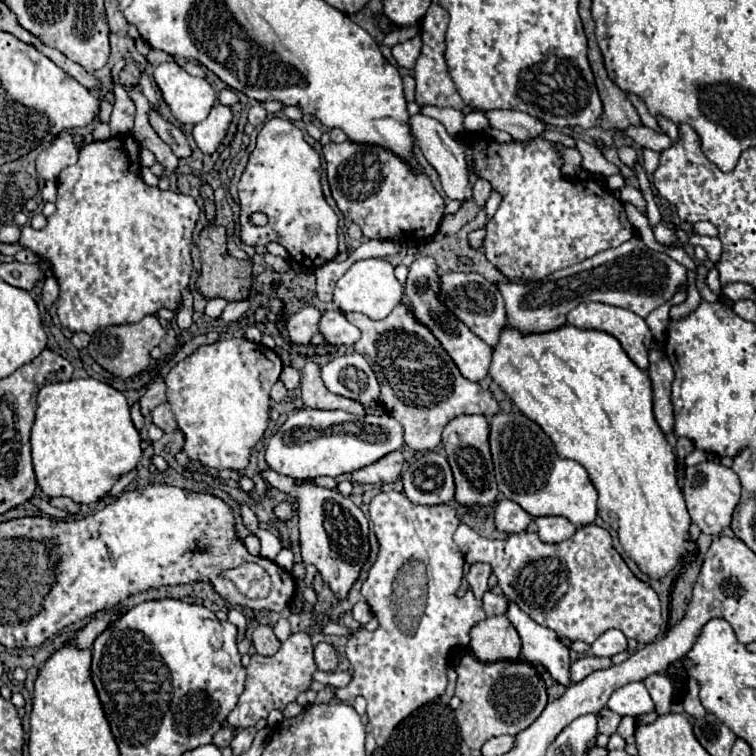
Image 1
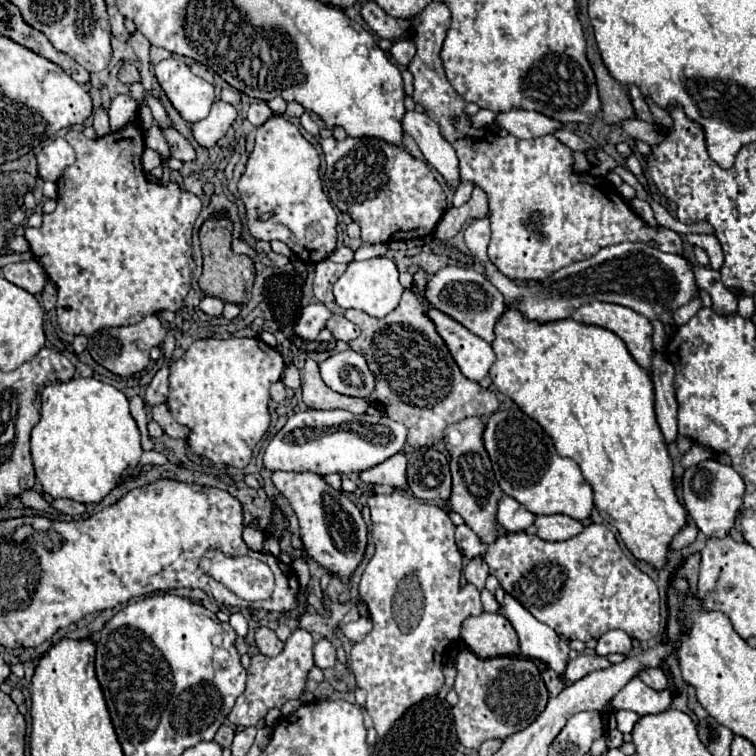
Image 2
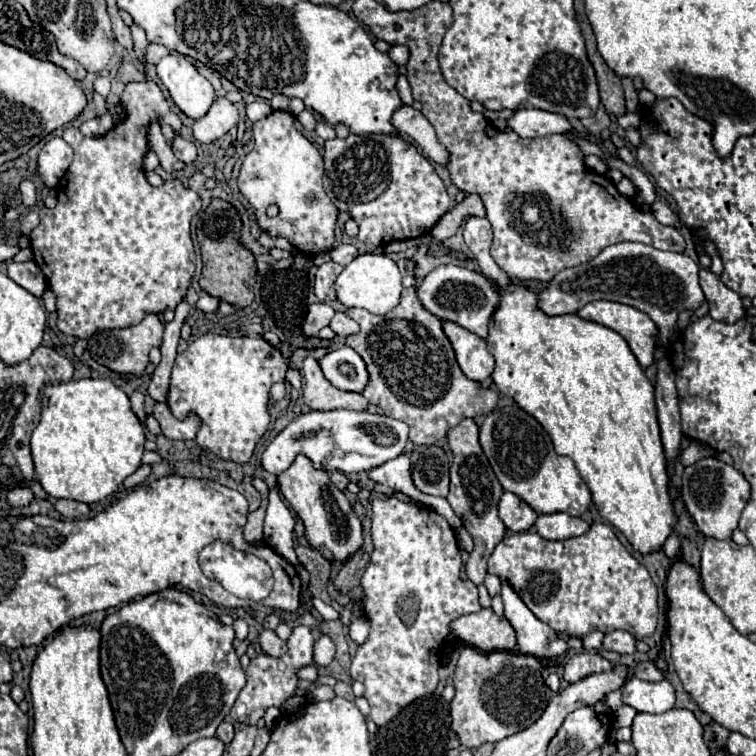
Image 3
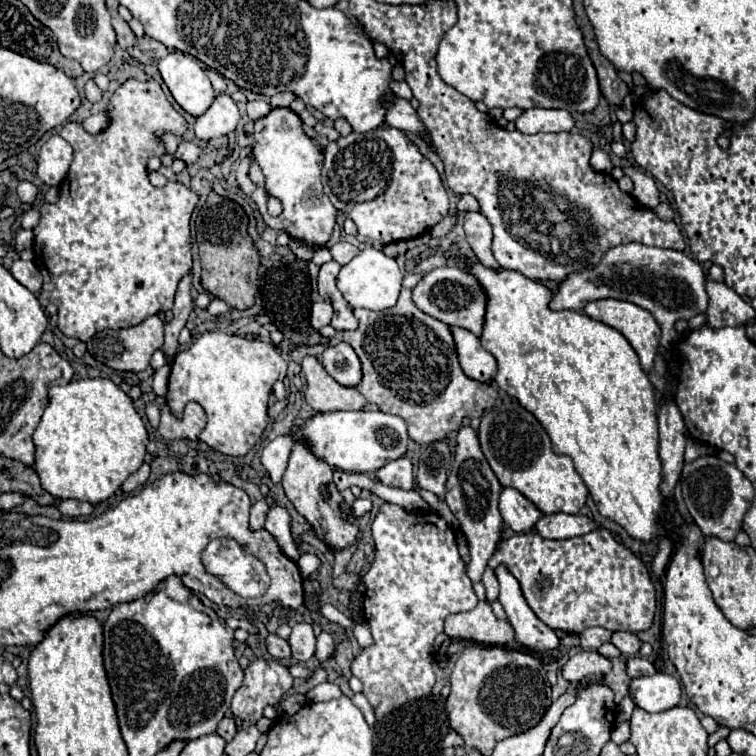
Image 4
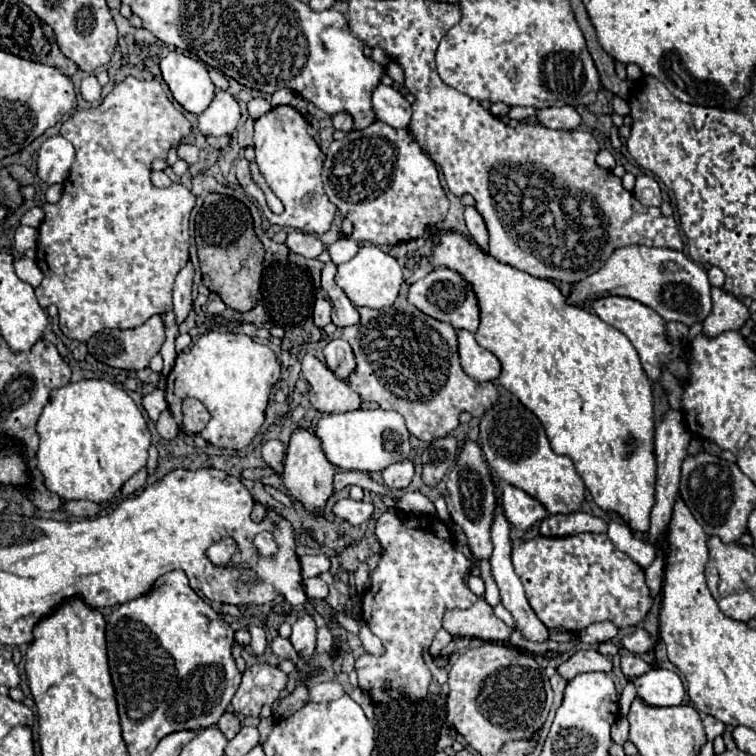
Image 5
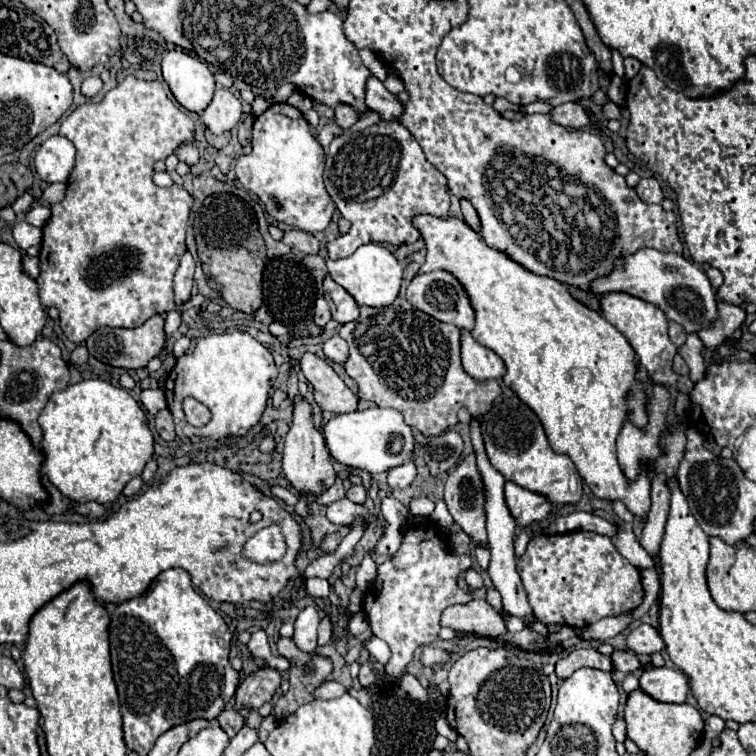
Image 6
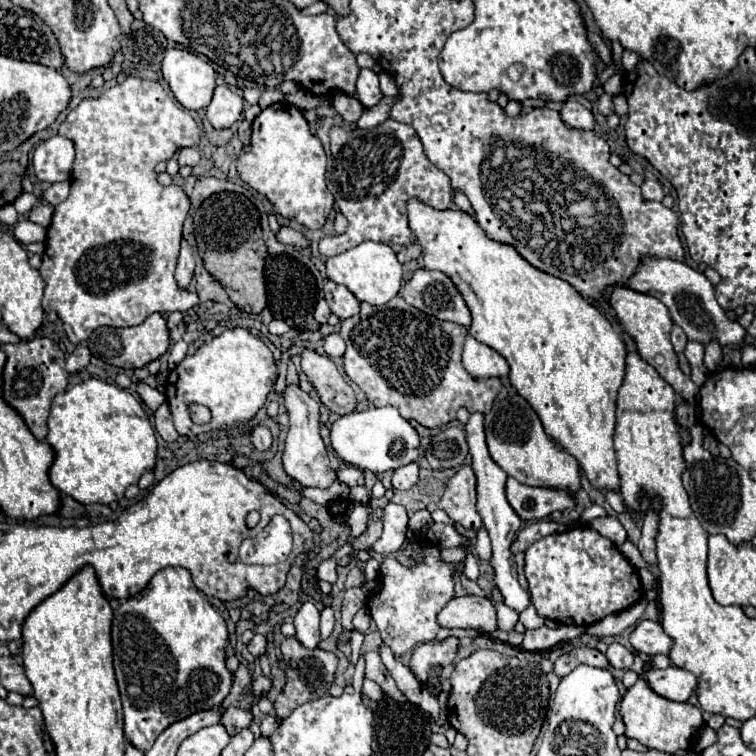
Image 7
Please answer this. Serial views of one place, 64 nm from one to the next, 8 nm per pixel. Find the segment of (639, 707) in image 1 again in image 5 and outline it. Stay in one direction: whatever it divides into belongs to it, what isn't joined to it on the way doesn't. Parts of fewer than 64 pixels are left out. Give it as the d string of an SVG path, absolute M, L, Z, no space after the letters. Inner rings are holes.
M652 668L644 676L634 678L634 684L638 696L650 706L678 706L686 696L680 676L664 668Z

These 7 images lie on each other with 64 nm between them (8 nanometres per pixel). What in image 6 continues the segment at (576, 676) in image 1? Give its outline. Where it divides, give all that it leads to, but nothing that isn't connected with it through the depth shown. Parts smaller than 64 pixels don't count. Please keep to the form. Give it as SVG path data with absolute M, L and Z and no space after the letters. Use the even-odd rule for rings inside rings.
M576 648L568 656L558 660L556 672L558 672L558 678L568 678L574 670L584 668L584 666L610 672L612 670L612 660L608 656L604 656L604 654L600 654L594 648Z

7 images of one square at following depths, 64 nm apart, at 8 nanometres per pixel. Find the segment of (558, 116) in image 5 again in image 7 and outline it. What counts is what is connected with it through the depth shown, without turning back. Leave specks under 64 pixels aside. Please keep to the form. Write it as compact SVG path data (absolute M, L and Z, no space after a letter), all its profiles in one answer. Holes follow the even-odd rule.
M572 100L564 102L560 116L572 128L578 128L578 130L592 130L594 128L594 114L578 102L572 102Z

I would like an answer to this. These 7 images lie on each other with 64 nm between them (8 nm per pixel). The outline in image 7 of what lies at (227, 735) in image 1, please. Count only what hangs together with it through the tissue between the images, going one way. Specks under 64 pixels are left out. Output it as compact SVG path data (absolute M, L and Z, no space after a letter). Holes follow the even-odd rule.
M226 708L224 712L222 712L222 724L224 724L224 728L228 730L228 734L230 736L234 736L234 734L238 734L240 730L244 730L244 728L250 728L250 724L252 724L252 720L254 720L254 714L250 712L250 710L240 710L240 708Z

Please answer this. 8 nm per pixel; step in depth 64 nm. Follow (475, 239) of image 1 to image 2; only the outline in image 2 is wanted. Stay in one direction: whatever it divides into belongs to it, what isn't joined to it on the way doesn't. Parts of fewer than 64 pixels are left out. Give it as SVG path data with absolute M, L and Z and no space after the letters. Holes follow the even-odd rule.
M486 218L470 222L468 228L464 230L464 240L470 252L484 266L486 278L502 292L506 304L518 308L530 320L554 322L570 318L576 308L594 300L602 300L628 306L638 314L646 316L648 320L660 320L666 328L666 334L672 336L672 332L676 330L672 314L676 312L676 308L688 304L694 296L698 296L692 264L680 254L666 254L644 242L622 242L602 248L596 256L588 260L560 268L544 282L538 282L534 286L516 286L488 260L486 248L490 242L490 222Z

